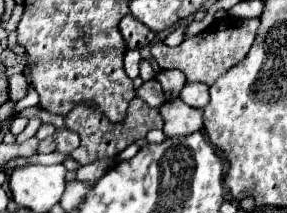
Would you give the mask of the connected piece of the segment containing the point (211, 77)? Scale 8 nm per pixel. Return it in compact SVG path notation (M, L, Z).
M226 16L224 20L218 20L218 22L210 24L204 32L184 40L176 48L170 48L170 46L166 46L162 42L154 44L152 46L152 58L160 64L162 70L178 68L178 70L182 70L186 74L186 78L190 82L204 82L204 84L210 86L220 74L224 74L228 68L236 66L246 56L246 52L250 50L252 42L254 42L258 24L260 24L258 18L254 18L254 20L238 20L238 18Z

